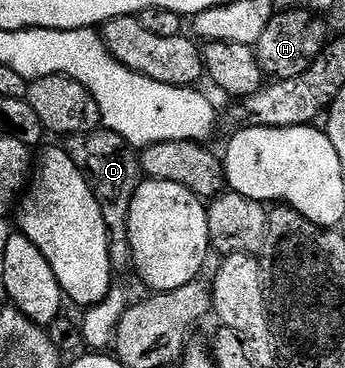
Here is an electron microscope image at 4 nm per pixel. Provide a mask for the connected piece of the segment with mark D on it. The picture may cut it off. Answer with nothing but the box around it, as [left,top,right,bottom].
[64,128,140,271]

